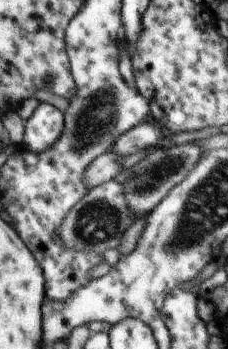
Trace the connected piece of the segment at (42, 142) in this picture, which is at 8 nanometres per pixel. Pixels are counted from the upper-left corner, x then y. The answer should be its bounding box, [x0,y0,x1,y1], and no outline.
[20,103,65,152]

